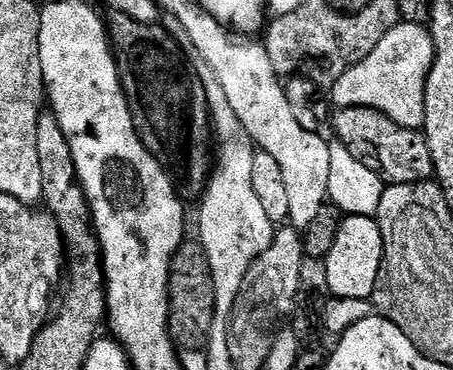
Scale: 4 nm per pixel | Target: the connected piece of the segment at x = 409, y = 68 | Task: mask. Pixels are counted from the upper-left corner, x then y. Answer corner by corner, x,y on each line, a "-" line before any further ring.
399,21
384,41
354,67
349,67
334,82
332,103
335,108
366,106
386,114
396,125
419,130
424,125
424,85
434,60
434,42
429,30
420,23

